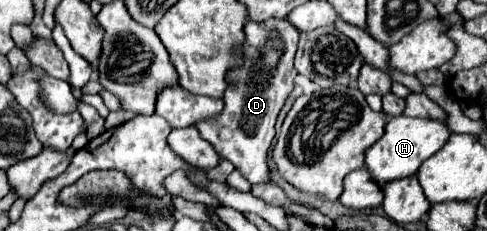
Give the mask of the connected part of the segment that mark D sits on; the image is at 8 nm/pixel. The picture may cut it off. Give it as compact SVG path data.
M272 18L270 22L260 24L246 22L244 34L246 38L240 48L244 62L238 68L230 68L226 74L228 88L224 92L224 112L218 116L218 122L200 122L196 128L224 160L230 160L248 182L256 184L270 182L266 158L274 138L278 112L292 92L298 74L294 68L298 30L294 30L286 20Z

